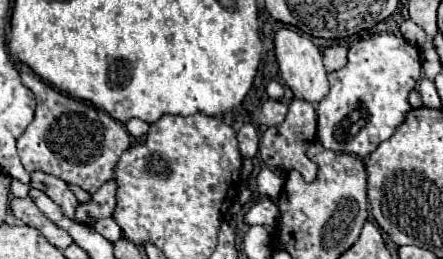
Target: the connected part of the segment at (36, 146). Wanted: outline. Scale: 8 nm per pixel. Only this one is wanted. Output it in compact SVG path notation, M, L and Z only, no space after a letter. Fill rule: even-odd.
M22 72L22 84L36 96L36 114L26 132L18 138L18 156L28 172L48 172L64 182L76 184L94 194L104 182L114 178L114 166L130 146L130 136L122 124L108 114L94 110L84 102L76 102L42 82L32 72Z

